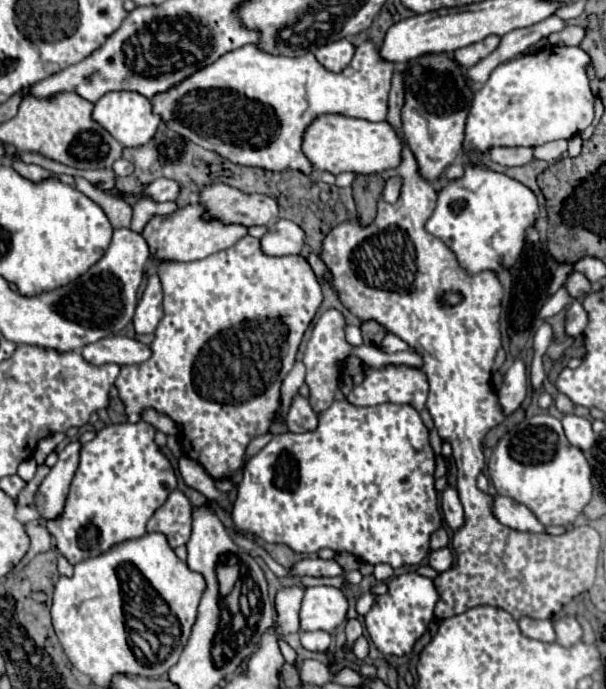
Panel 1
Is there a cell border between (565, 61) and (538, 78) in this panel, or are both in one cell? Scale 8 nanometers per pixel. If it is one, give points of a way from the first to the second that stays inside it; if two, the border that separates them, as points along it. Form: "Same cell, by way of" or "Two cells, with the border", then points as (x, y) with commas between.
Same cell, by way of (552, 72)

